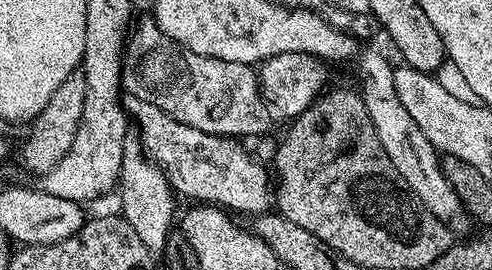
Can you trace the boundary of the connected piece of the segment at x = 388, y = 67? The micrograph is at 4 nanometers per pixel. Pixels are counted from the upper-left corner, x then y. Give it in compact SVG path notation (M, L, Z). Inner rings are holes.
M363 50L357 56L358 79L362 82L360 94L368 109L368 117L372 117L372 125L376 129L376 137L380 137L380 145L384 145L384 153L388 153L388 161L396 165L396 173L404 177L404 181L416 193L416 197L438 219L451 221L463 210L462 202L456 197L452 185L442 172L442 161L439 152L424 137L420 125L412 121L412 116L404 105L400 105L400 97L396 97L394 88L394 67L378 51Z

